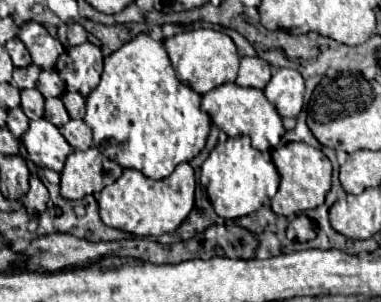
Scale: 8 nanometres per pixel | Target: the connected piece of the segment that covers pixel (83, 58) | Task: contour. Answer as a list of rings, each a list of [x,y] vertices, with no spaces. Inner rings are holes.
[[[93,43],[67,47],[57,61],[57,73],[65,83],[65,89],[75,89],[83,97],[87,97],[99,85],[101,71],[103,55]]]

